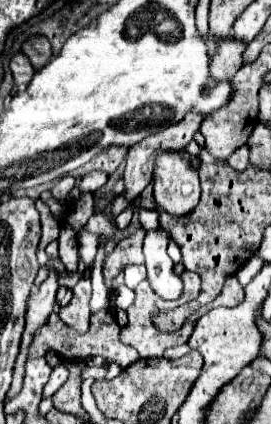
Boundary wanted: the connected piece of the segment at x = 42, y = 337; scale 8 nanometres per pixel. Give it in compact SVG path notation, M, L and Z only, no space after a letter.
M101 310L93 314L93 322L89 326L89 330L85 334L77 334L75 328L69 328L67 324L61 322L61 318L57 314L51 314L49 320L37 328L37 332L33 334L33 344L29 348L29 358L33 356L45 356L49 350L53 350L61 360L65 362L83 362L89 360L93 356L103 356L109 360L115 360L121 368L127 368L129 364L139 360L139 354L135 348L121 344L119 340L119 324L115 320L115 310Z

